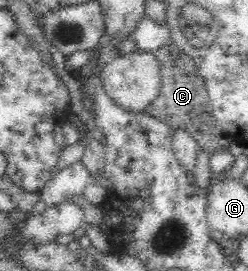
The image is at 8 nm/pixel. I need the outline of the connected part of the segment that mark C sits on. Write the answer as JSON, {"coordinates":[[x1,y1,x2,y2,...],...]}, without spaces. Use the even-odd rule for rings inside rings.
{"coordinates":[[159,48,156,59,161,66,161,82,158,95,151,101,151,104,143,110,146,115,163,121,173,132,175,129,183,129,193,137,198,144,198,149,206,153,227,151,230,138,215,120,212,115,212,104,208,97,206,82,199,77,197,65,192,58,181,54,171,56,169,48]]}

